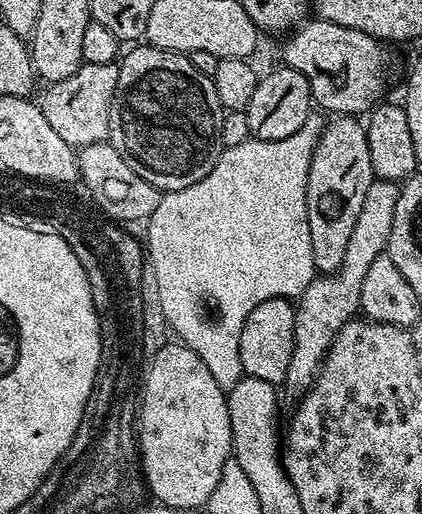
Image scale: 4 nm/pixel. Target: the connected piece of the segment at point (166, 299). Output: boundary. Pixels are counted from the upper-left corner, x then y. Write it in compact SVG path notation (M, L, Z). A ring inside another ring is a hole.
M311 115L296 131L296 135L288 135L288 139L276 139L275 141L255 141L253 139L240 143L231 149L223 148L218 157L216 167L200 183L192 183L192 187L177 189L171 193L163 192L160 203L156 203L156 211L145 222L146 241L144 237L144 249L148 254L148 263L153 271L156 271L157 286L160 287L161 310L172 330L173 336L183 345L187 345L196 355L200 355L200 360L208 371L212 371L212 379L220 383L220 387L229 391L236 387L243 379L242 364L240 363L240 331L244 327L244 319L256 303L264 303L264 299L276 299L284 297L287 299L297 299L302 296L302 292L312 283L316 276L314 260L312 259L312 235L308 231L308 207L306 206L306 188L308 187L308 167L312 163L312 155L316 151L316 143L320 139L324 128L323 118L318 115ZM214 304L214 317L210 317L209 305Z

